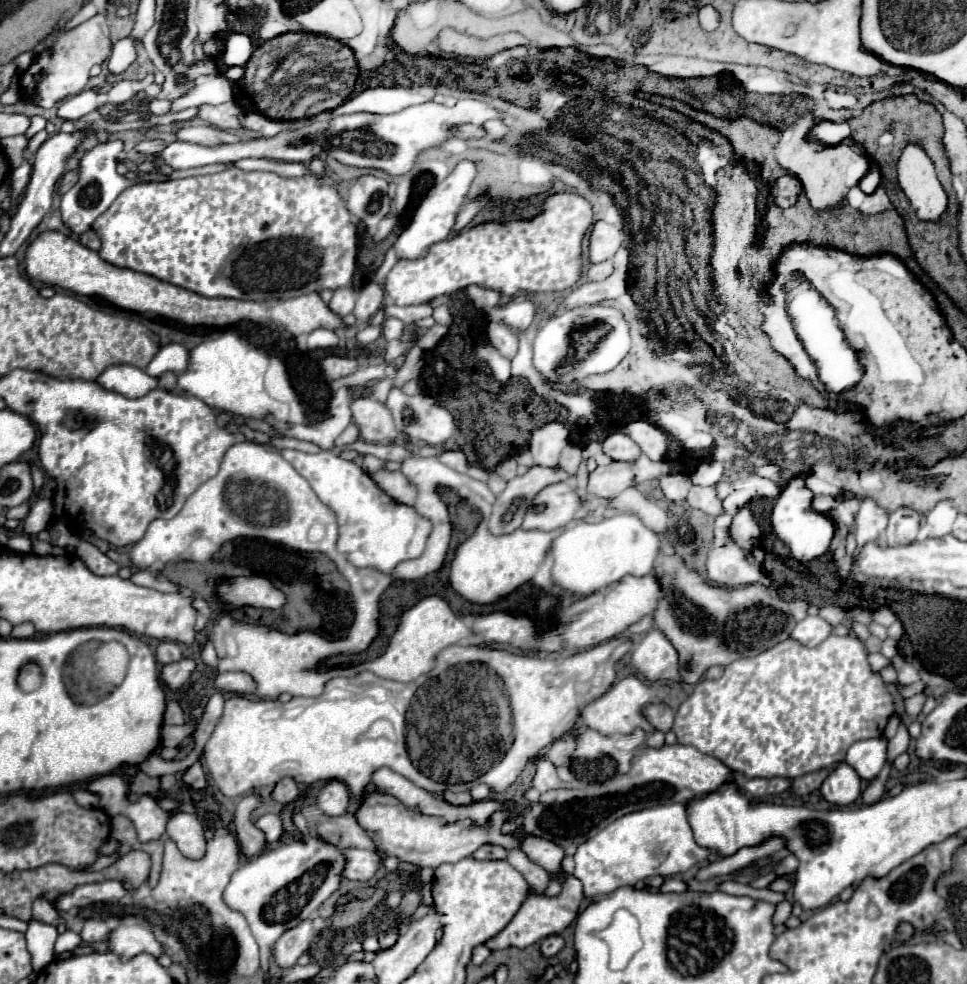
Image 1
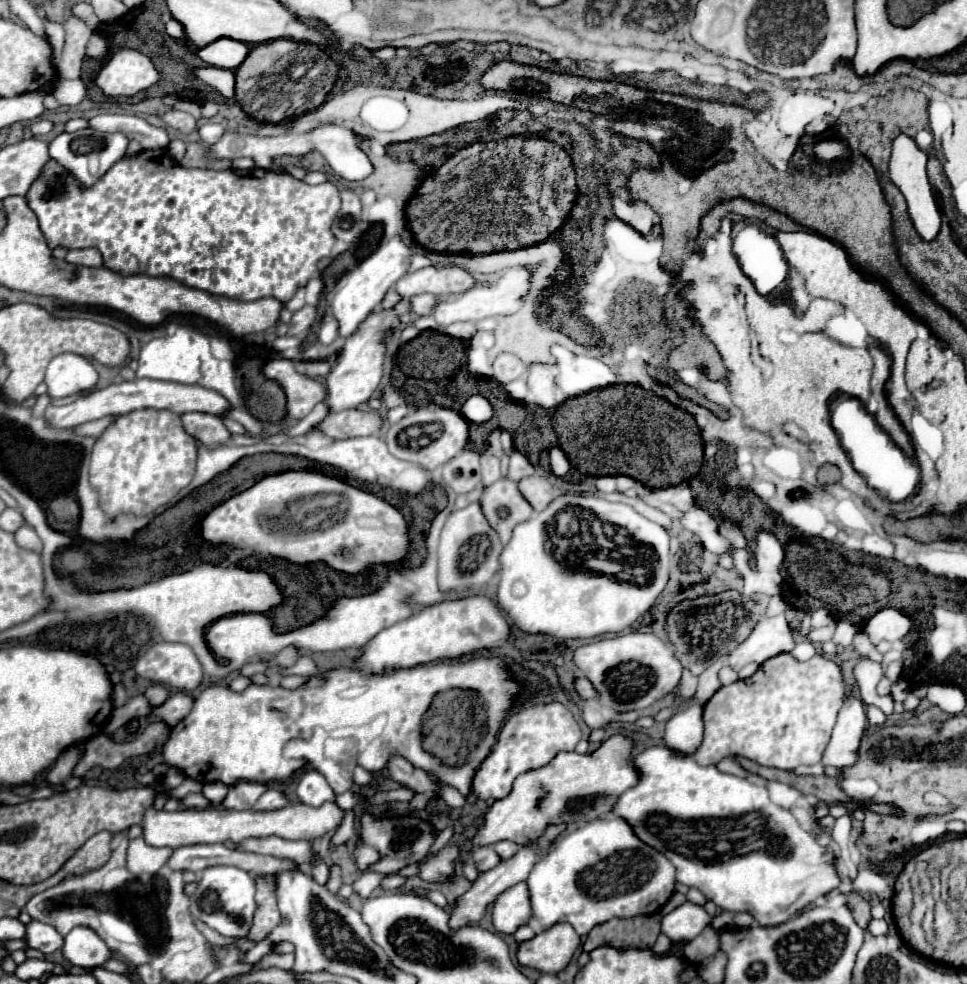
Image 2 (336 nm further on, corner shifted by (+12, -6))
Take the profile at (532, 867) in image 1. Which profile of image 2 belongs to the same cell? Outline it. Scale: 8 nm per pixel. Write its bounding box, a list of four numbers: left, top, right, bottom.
[492,840,518,860]

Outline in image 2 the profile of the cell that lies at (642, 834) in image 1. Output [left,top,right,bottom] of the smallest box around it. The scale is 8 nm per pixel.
[528,818,676,936]

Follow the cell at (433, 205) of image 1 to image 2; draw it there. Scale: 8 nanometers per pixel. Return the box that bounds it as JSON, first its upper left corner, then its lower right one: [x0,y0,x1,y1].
[328,236,412,336]

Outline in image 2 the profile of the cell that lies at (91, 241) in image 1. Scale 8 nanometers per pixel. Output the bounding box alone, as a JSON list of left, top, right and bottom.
[66,248,102,266]

